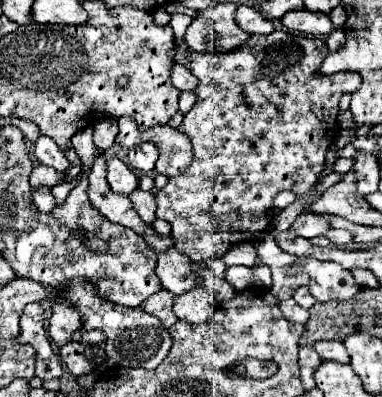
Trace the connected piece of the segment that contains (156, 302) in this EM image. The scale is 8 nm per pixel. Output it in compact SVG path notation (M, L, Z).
M160 290L160 292L156 292L154 296L150 296L150 300L144 302L144 310L146 310L148 314L154 314L156 318L160 318L160 322L162 322L166 328L170 328L170 326L178 320L176 314L172 312L172 298L174 298L172 292Z

